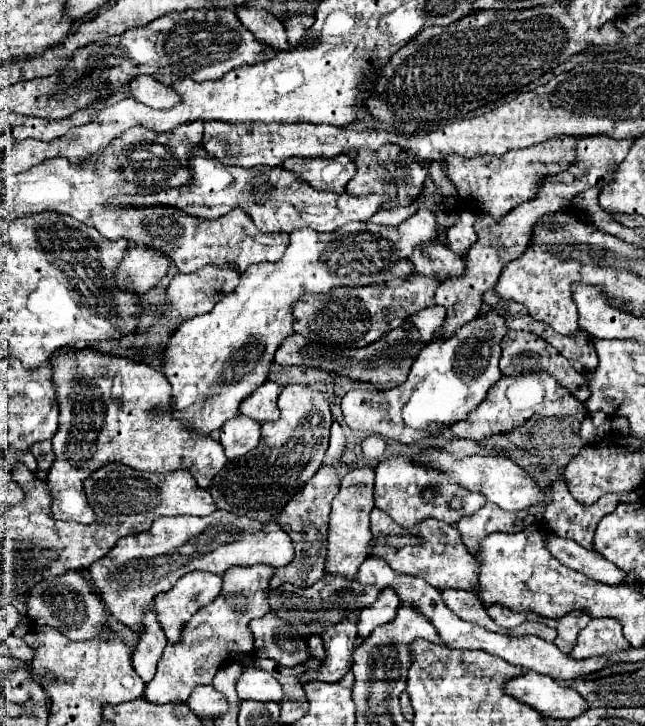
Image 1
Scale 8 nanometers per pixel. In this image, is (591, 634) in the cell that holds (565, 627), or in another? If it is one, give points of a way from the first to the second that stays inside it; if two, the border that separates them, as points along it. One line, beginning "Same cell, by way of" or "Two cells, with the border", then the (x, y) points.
Two cells, with the border (570, 654), (577, 645), (580, 631), (588, 625), (591, 618)

